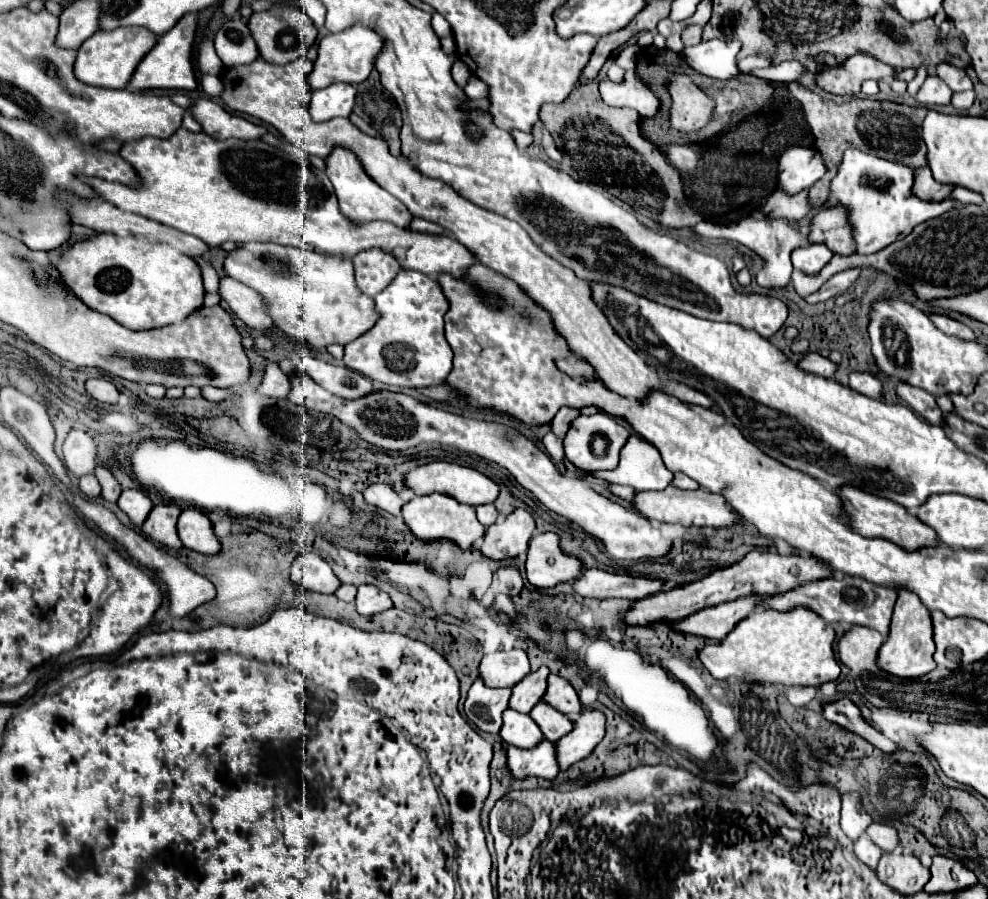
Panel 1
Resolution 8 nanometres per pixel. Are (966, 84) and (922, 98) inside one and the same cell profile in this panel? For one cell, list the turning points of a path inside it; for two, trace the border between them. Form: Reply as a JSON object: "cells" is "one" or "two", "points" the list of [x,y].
{"cells":"two","points":[[933,71],[939,78],[945,81],[947,86],[950,86],[952,93]]}

